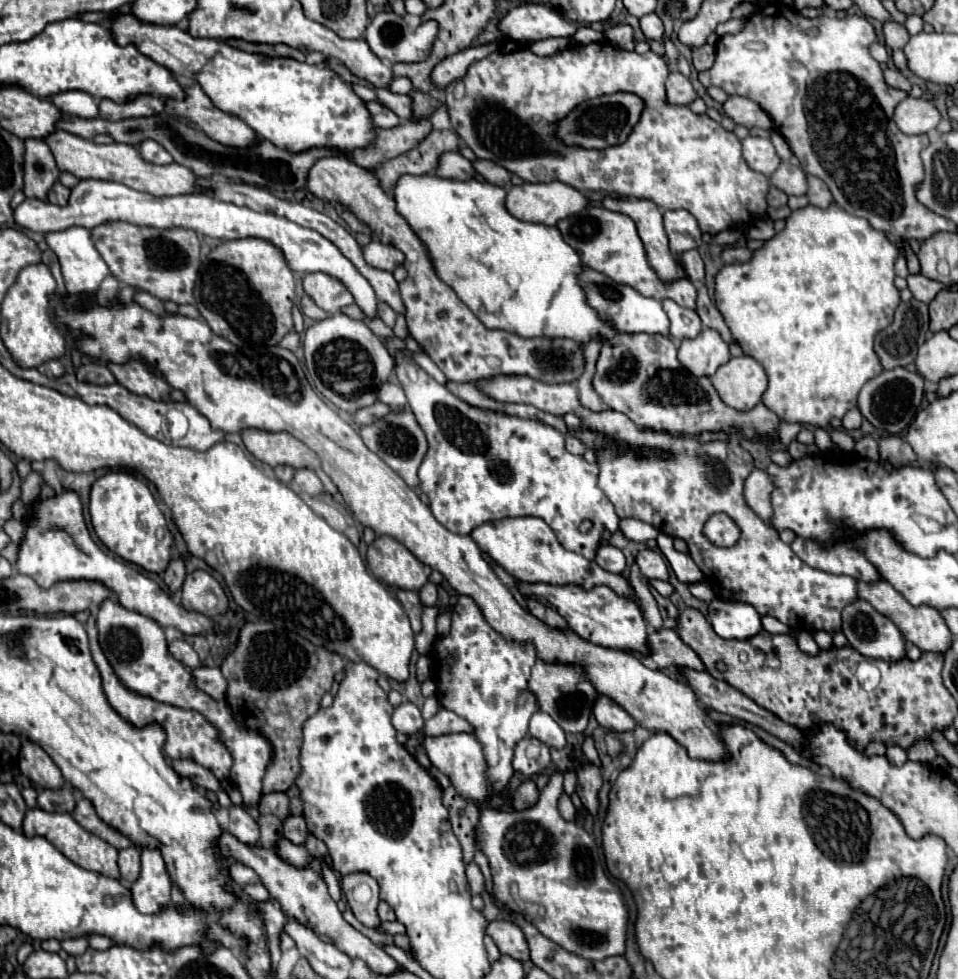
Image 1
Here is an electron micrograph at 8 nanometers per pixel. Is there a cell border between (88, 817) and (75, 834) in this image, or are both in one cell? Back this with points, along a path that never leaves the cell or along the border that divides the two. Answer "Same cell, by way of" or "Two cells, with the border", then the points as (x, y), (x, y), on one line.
Two cells, with the border (72, 813), (73, 817), (86, 830), (108, 841), (118, 850)

